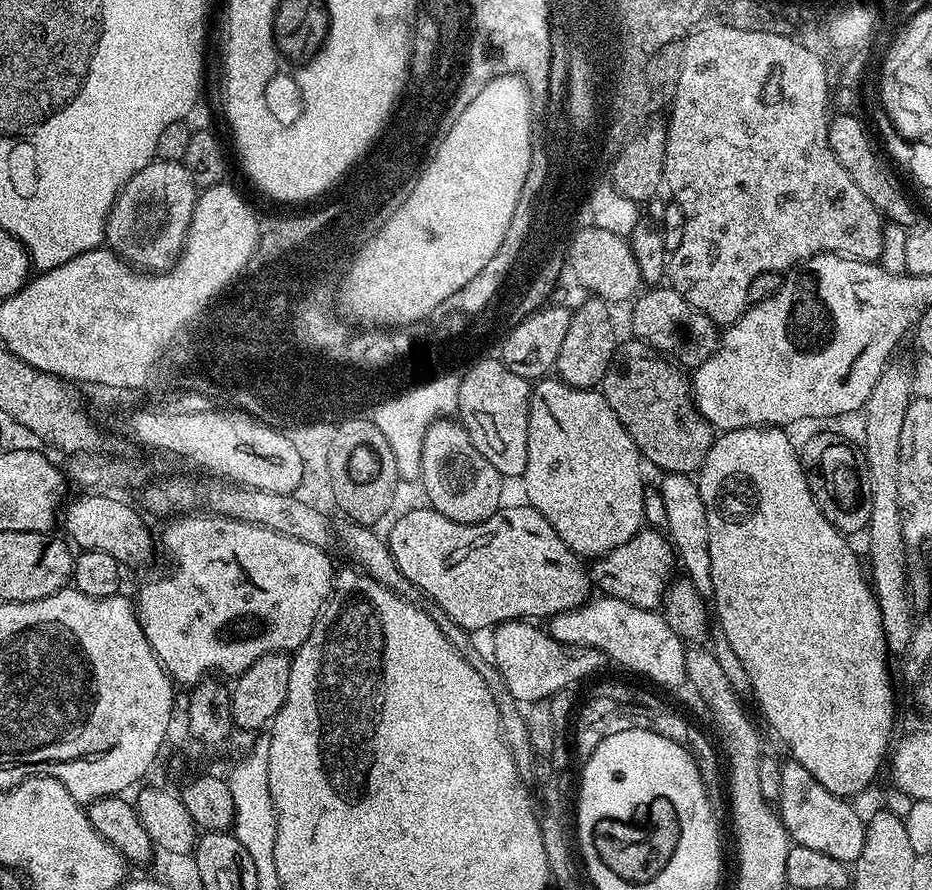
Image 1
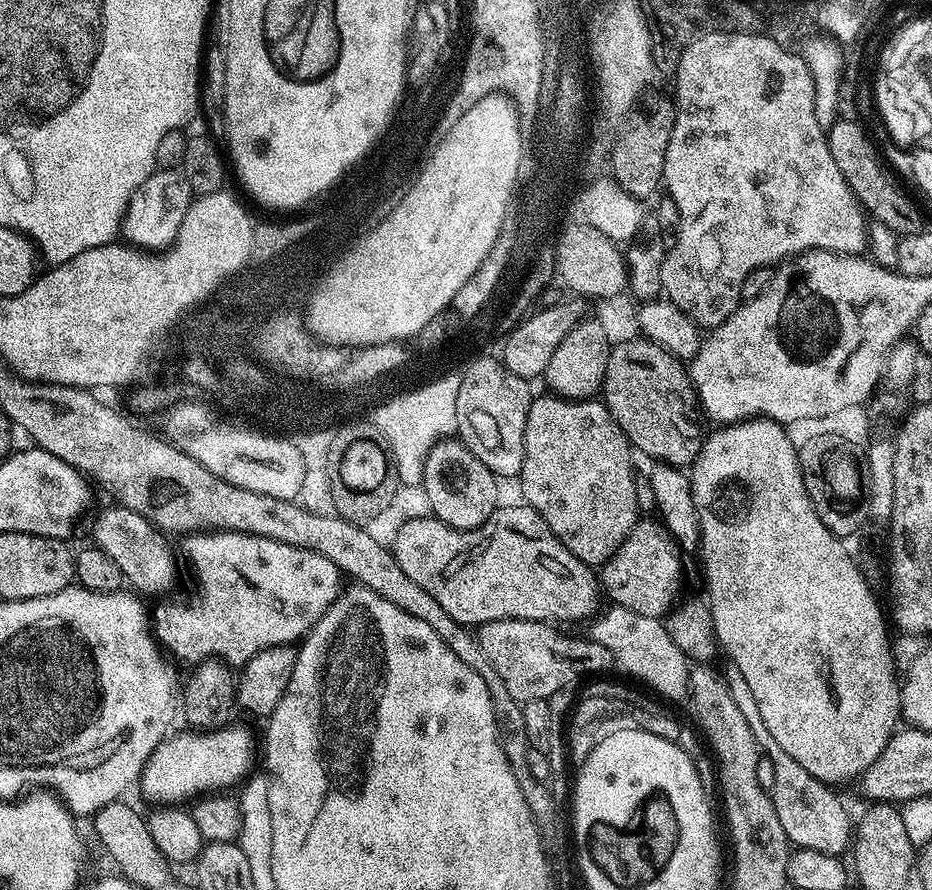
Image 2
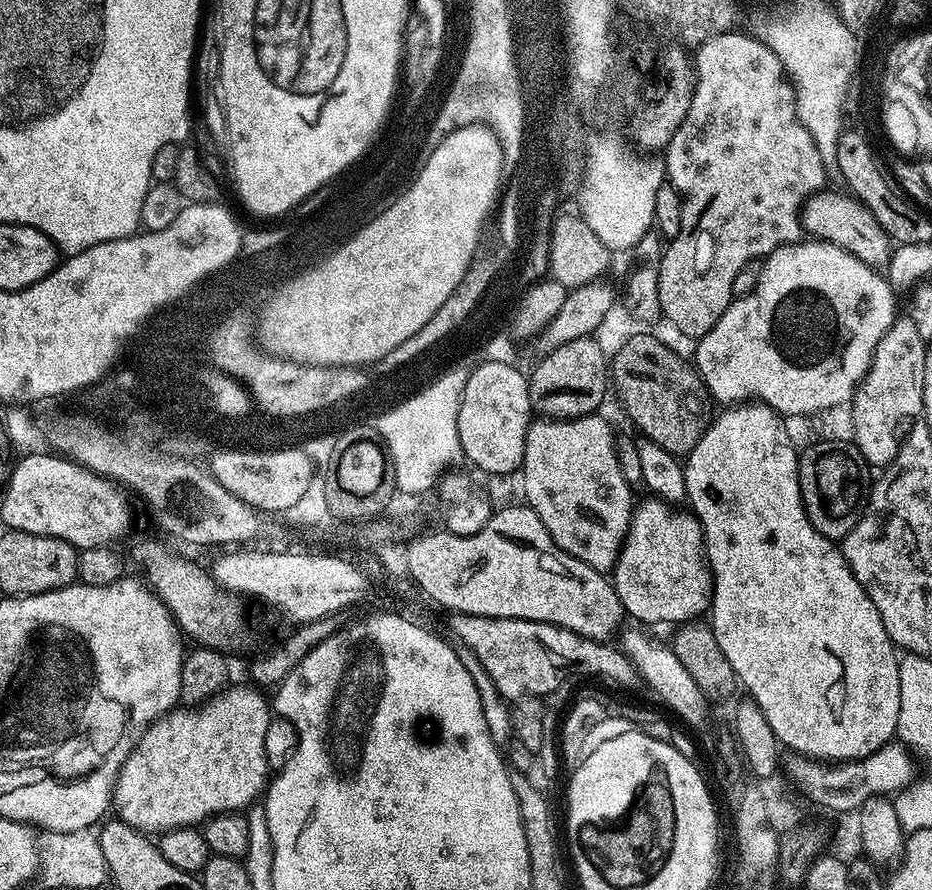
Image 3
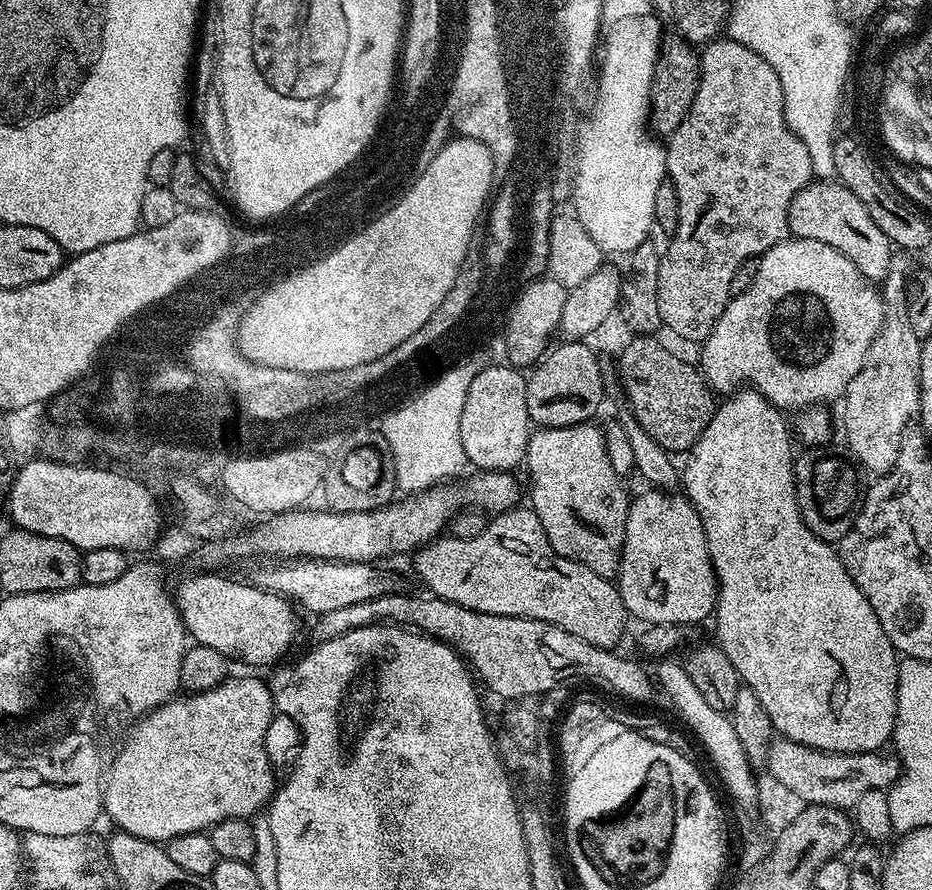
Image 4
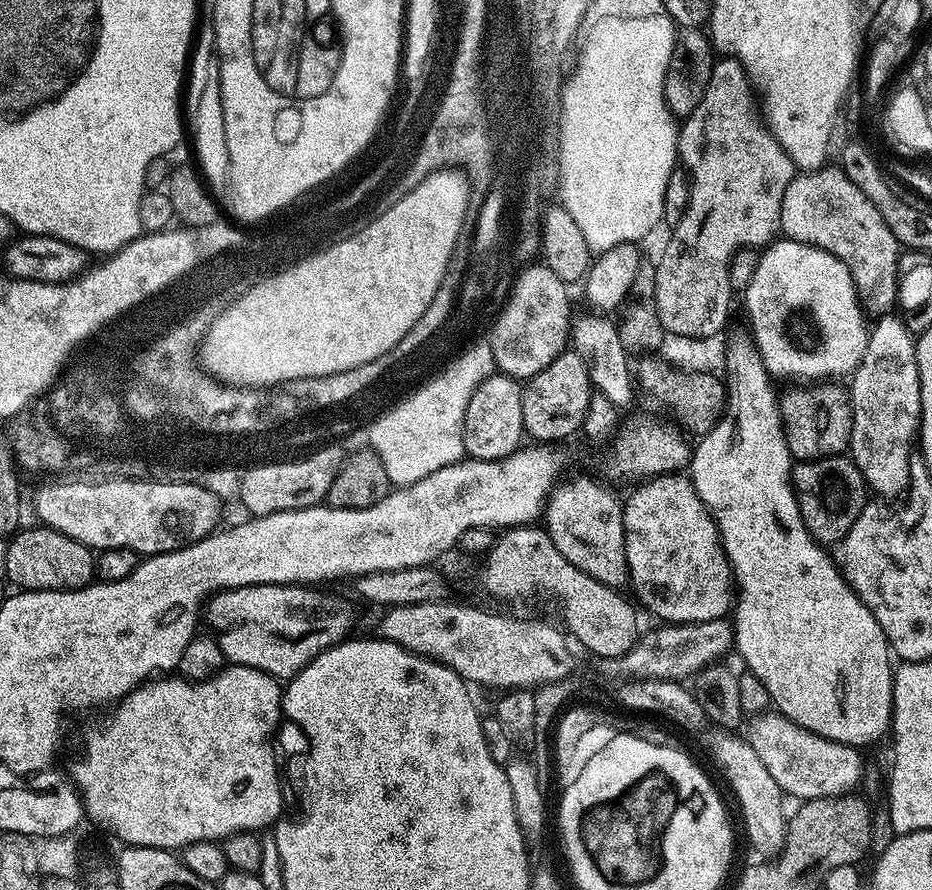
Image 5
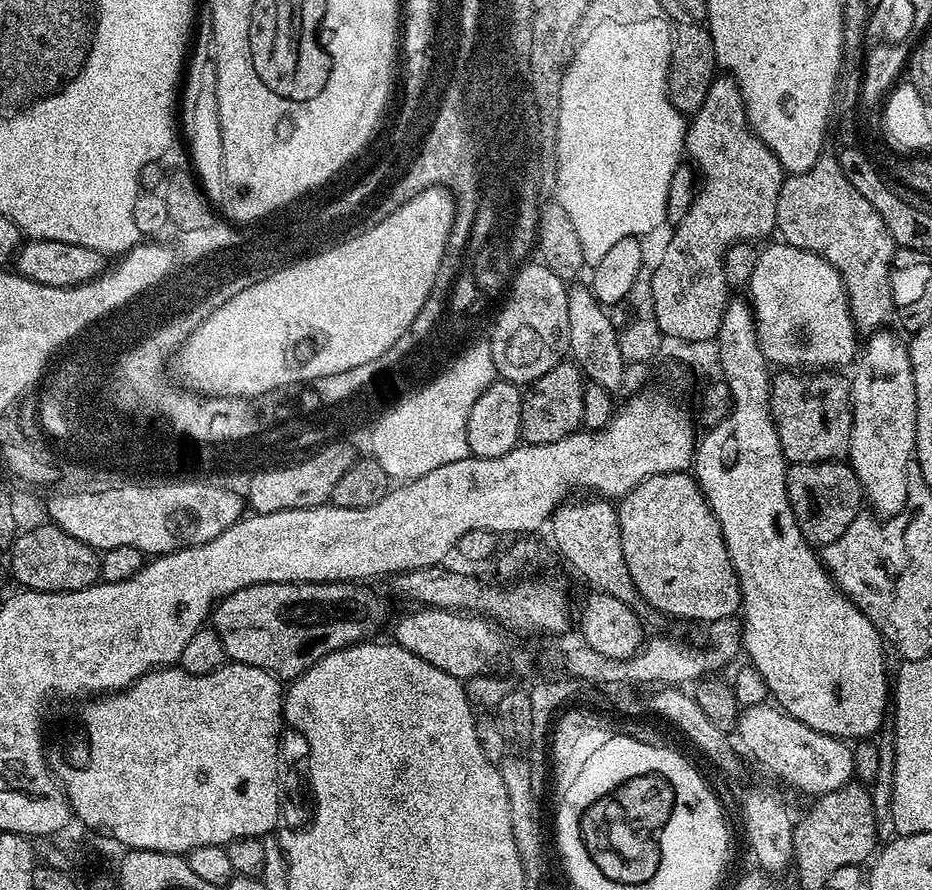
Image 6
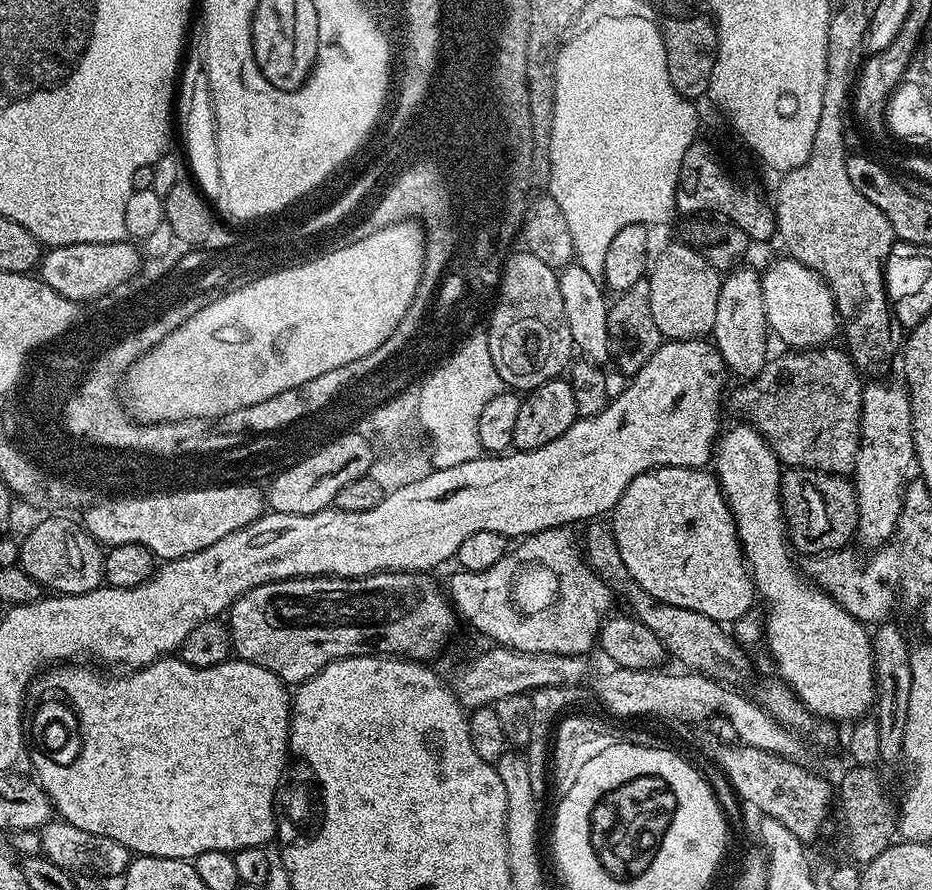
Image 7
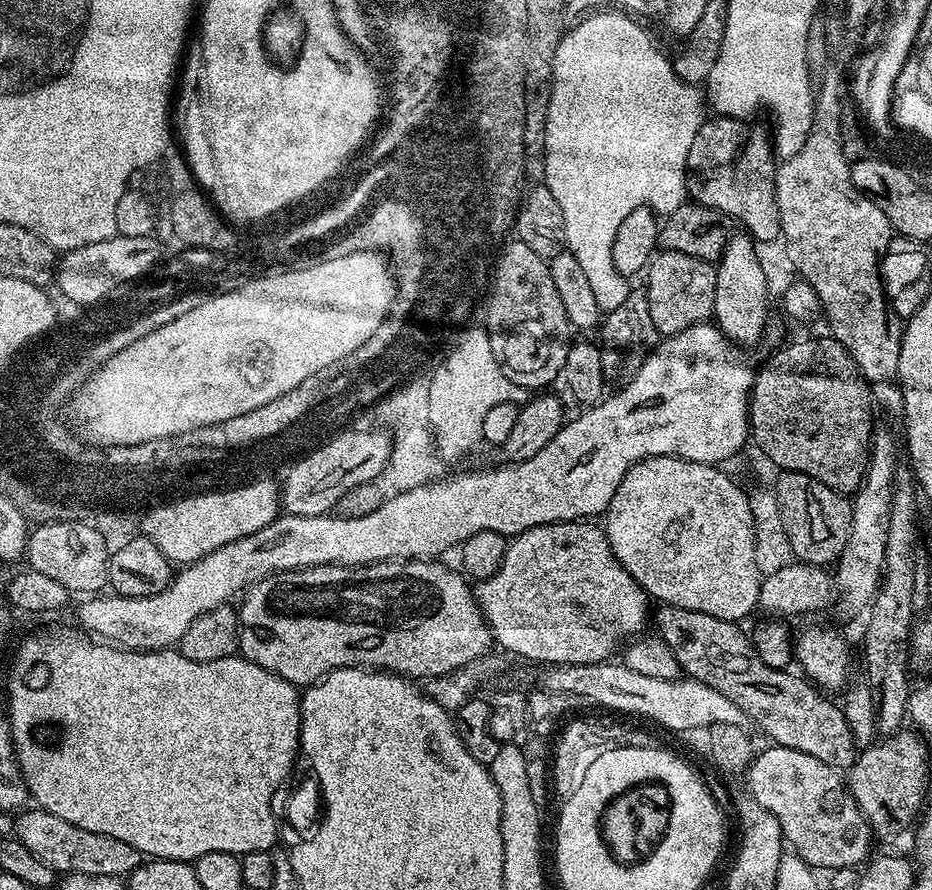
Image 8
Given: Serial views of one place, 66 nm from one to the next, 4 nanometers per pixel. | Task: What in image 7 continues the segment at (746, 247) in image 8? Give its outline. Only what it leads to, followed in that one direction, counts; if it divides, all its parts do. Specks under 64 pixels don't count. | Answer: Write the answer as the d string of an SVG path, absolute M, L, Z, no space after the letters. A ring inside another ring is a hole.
M737 266L721 279L718 311L714 313L711 343L724 359L729 373L743 378L757 376L770 359L770 329L766 318L766 298L762 294L762 276L752 268Z

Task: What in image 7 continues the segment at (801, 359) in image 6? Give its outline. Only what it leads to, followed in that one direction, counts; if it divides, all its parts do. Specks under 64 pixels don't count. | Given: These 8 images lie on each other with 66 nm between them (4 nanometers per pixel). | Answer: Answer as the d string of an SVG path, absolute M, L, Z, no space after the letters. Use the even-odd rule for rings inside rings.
M783 258L776 260L768 269L762 272L762 294L766 298L766 318L773 337L776 336L782 343L788 344L789 349L803 350L805 348L818 348L829 343L832 335L838 332L838 317L836 303L828 283L814 270L810 270L797 260Z

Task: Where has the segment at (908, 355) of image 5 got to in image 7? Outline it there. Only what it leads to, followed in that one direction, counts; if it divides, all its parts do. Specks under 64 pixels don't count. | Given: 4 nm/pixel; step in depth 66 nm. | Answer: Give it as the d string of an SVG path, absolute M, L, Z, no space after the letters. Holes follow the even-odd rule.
M876 380L865 383L864 393L862 394L862 414L860 415L860 449L856 455L856 467L854 469L854 483L856 485L856 501L858 502L858 522L856 523L856 530L859 539L864 539L869 544L869 549L875 550L882 544L888 543L891 536L896 533L896 523L900 521L900 511L904 505L904 490L906 487L906 479L904 480L904 471L908 467L913 467L916 460L916 443L912 437L912 399L908 397L907 387L903 383L891 384L888 380Z

